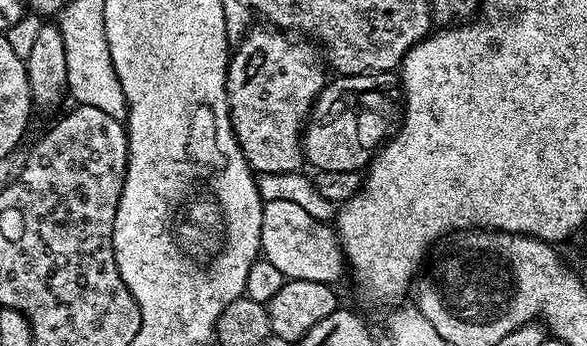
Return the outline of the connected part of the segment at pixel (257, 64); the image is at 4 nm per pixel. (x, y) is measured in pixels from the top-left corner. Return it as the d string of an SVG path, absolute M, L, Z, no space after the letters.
M274 27L263 28L267 29L249 30L247 38L236 49L234 46L227 62L227 106L231 126L245 159L256 174L298 173L305 165L303 131L307 118L329 77L323 74L325 61L320 50L310 40L296 39Z

